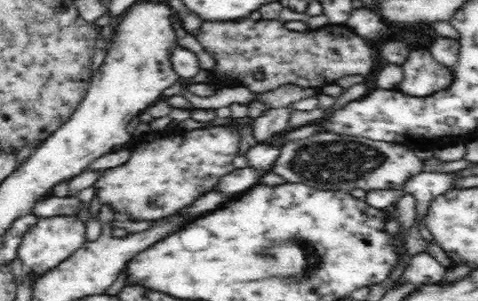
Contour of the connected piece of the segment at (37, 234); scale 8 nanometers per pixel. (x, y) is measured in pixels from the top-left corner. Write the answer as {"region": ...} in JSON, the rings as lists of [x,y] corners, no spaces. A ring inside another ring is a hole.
{"region":[[[60,214],[56,217],[40,218],[22,237],[16,249],[16,258],[26,266],[34,277],[41,276],[61,261],[68,259],[86,240],[86,225],[75,215]]]}

